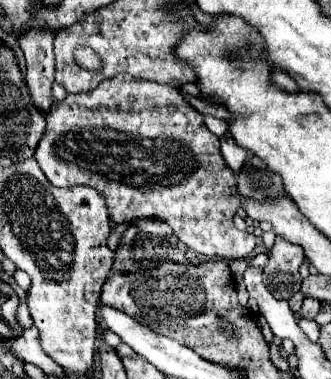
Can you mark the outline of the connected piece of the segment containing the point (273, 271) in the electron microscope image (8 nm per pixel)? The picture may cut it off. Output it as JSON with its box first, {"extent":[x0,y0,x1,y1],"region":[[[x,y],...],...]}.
{"extent":[262,237,304,297],"region":[[[276,237],[274,247],[268,251],[268,263],[262,269],[266,287],[274,293],[278,293],[280,289],[288,289],[288,297],[294,291],[300,291],[302,277],[298,273],[298,267],[302,265],[302,261],[304,251],[300,245]]]}

